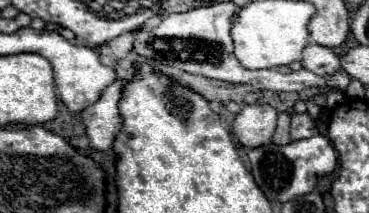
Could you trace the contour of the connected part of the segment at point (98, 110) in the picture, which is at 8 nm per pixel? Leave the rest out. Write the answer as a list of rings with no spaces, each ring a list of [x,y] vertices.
[[[116,80],[102,92],[102,96],[94,104],[82,110],[86,136],[94,150],[108,150],[112,146],[112,138],[116,136],[116,130],[120,130],[122,126],[122,122],[116,120],[122,84],[124,80]]]

